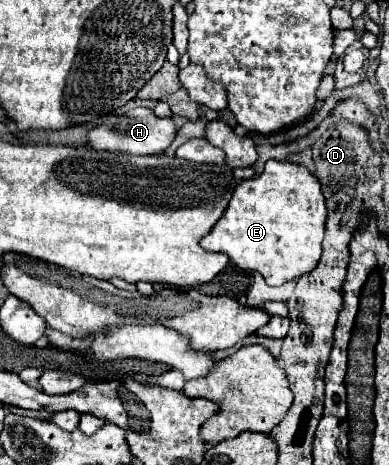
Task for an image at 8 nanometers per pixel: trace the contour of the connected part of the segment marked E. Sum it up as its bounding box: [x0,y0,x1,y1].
[201,161,325,285]

